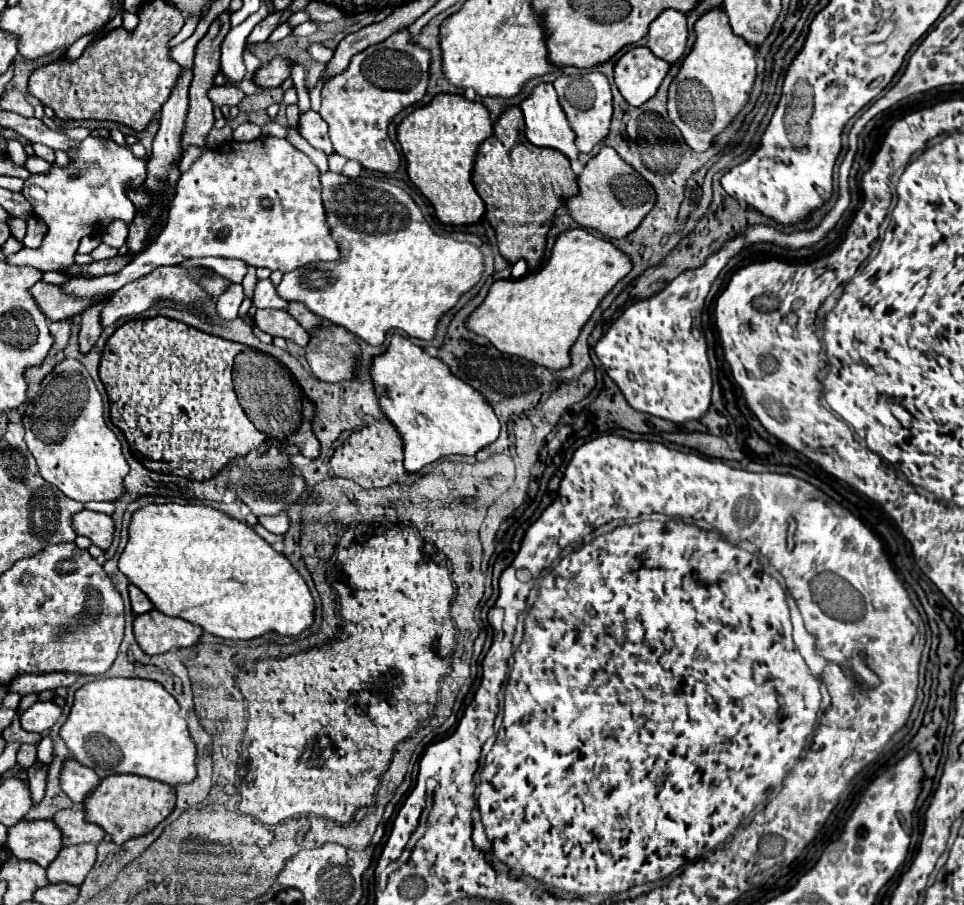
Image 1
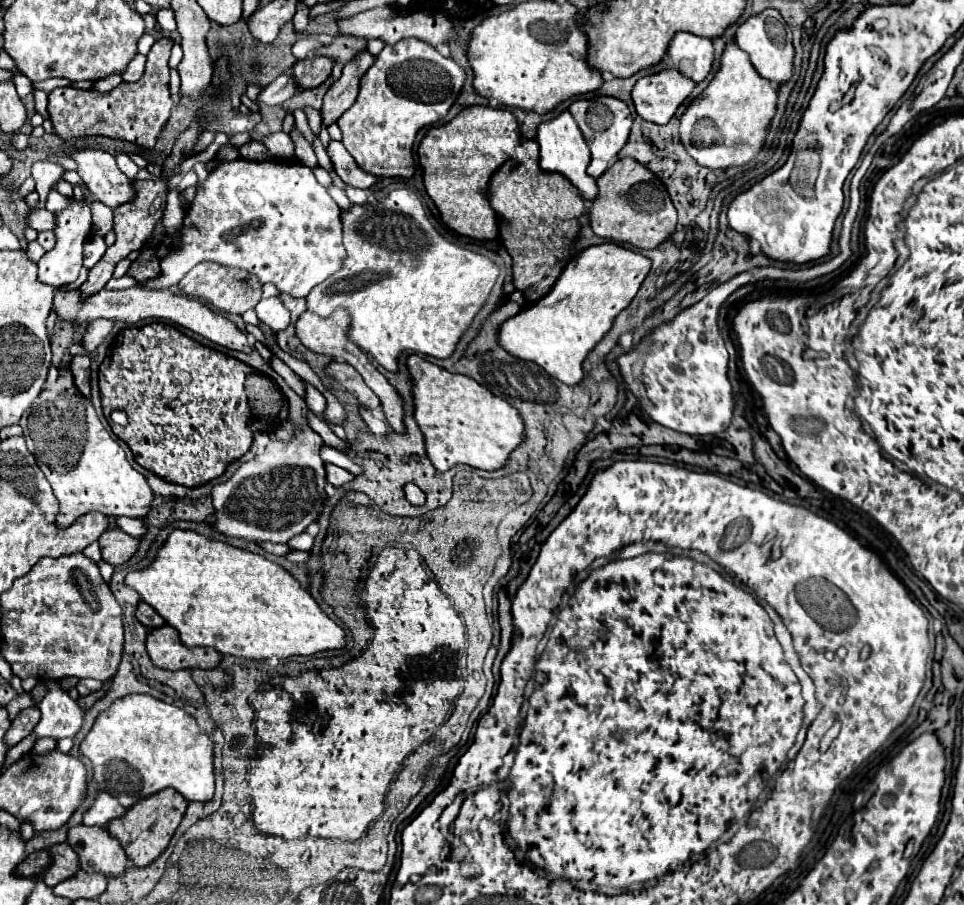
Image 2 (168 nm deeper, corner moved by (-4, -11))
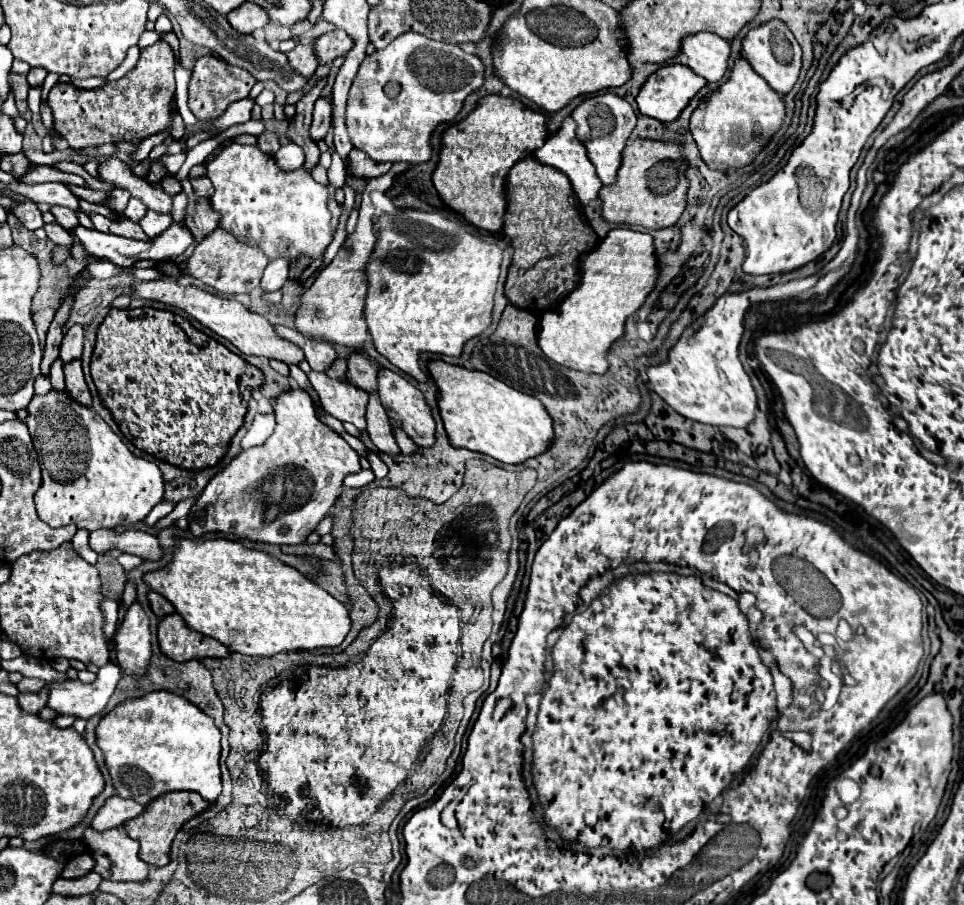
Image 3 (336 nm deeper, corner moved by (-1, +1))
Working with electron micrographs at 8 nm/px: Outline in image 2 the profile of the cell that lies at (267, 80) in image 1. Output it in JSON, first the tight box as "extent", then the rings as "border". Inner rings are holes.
{"extent":[291,56,335,90],"border":[[[307,56],[305,60],[299,60],[293,64],[291,76],[295,84],[303,90],[317,88],[319,84],[323,84],[329,78],[333,64],[335,62],[325,56]]]}

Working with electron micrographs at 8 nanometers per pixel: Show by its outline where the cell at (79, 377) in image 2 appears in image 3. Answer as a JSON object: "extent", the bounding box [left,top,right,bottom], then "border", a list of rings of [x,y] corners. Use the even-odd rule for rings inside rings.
{"extent":[64,360,92,406],"border":[[[74,360],[74,362],[66,364],[64,374],[66,374],[66,392],[68,392],[68,396],[72,400],[78,400],[78,404],[92,406],[92,396],[90,396],[90,390],[86,386],[86,380],[84,380],[80,360]]]}

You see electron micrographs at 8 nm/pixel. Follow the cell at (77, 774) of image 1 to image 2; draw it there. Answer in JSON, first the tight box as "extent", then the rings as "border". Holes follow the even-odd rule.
{"extent":[83,792,125,826],"border":[[[97,792],[91,808],[83,814],[85,826],[107,826],[109,820],[123,816],[125,808],[117,802],[117,798],[109,796],[107,792]]]}

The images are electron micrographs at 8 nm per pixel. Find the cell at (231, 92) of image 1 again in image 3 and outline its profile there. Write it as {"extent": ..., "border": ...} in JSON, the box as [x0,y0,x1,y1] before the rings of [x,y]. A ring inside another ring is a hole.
{"extent":[286,44,318,78],"border":[[[306,44],[306,46],[296,46],[292,52],[288,52],[286,54],[288,56],[288,60],[290,60],[290,64],[292,64],[292,68],[300,74],[300,76],[304,76],[304,78],[310,78],[314,72],[316,72],[316,68],[318,68],[318,56],[316,56],[316,52],[314,52],[314,44]]]}

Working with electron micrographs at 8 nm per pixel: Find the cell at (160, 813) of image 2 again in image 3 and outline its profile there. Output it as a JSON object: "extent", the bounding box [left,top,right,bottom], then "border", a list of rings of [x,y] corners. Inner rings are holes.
{"extent":[124,792,210,866],"border":[[[170,792],[170,794],[164,794],[164,796],[156,798],[152,804],[148,804],[142,816],[130,820],[130,824],[126,822],[124,830],[126,830],[126,834],[130,838],[140,842],[140,846],[142,846],[140,848],[140,858],[146,864],[166,866],[170,862],[170,848],[172,848],[172,842],[174,842],[174,836],[178,834],[178,830],[188,820],[192,820],[198,814],[202,814],[208,806],[210,806],[210,802],[206,802],[196,792]]]}

